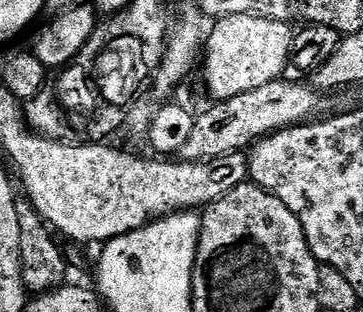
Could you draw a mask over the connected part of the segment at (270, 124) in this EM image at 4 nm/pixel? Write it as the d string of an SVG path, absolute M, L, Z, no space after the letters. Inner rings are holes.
M278 79L263 83L251 91L243 91L243 95L212 104L206 113L198 112L193 122L191 139L183 150L184 160L217 161L221 157L231 157L240 154L240 149L248 150L256 145L262 137L270 137L272 133L281 133L284 129L308 122L313 113L314 90L284 85L283 82Z

